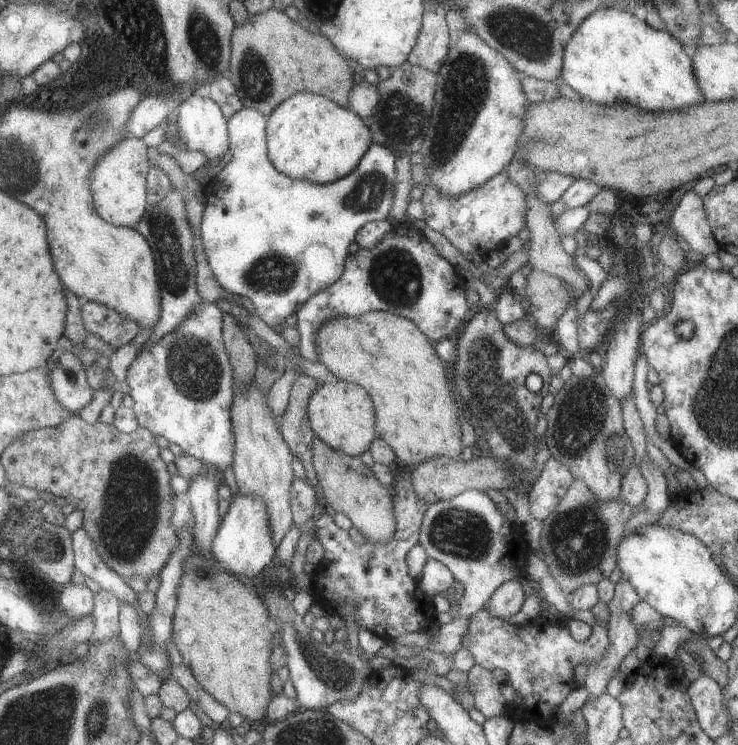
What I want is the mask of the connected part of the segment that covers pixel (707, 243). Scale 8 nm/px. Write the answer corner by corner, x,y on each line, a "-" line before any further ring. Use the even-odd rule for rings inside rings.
693,190
684,194
673,213
671,226
686,240
692,251
706,259
720,250
721,246
707,222
703,199

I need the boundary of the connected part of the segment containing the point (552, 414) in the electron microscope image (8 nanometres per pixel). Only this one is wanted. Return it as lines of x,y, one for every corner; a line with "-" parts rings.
600,372
585,378
572,375
554,396
554,405
547,413
548,429
541,439
541,445
550,450
551,457
560,462
574,480
583,481
598,501
618,501
621,499
622,480
626,472
635,466
635,449
624,427
622,404
612,395

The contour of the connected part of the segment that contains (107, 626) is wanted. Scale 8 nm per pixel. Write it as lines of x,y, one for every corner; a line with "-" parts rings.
101,590
94,595
92,614
95,628
90,643
120,634
120,602
112,593

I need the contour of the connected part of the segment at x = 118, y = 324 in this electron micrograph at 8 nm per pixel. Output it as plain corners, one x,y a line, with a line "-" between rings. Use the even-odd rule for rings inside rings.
85,302
81,306
84,327
90,335
118,349
130,343
140,330
131,319
124,319
102,303

